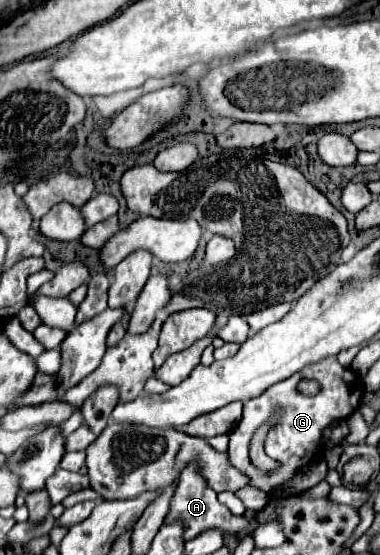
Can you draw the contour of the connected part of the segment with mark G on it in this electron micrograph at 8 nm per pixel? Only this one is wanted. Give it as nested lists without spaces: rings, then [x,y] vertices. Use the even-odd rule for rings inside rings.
[[[327,358],[321,360],[319,364],[307,366],[303,372],[297,372],[295,376],[267,388],[263,396],[257,396],[255,400],[247,400],[243,404],[243,418],[231,432],[231,442],[229,442],[229,460],[235,468],[239,468],[243,474],[251,478],[251,486],[257,486],[265,492],[273,492],[279,488],[283,482],[287,482],[295,472],[311,460],[317,460],[321,456],[321,434],[323,430],[335,422],[335,420],[345,420],[349,414],[353,414],[361,402],[363,396],[363,382],[359,376],[355,376],[349,368],[343,368],[337,358]],[[301,378],[317,378],[321,382],[321,392],[317,396],[303,396],[297,392],[297,382]],[[271,418],[277,418],[275,424],[271,426],[267,438],[265,438],[265,454],[273,458],[275,462],[281,464],[273,474],[265,474],[259,468],[253,466],[249,458],[249,442],[255,434],[255,430],[263,424],[269,422]]]

